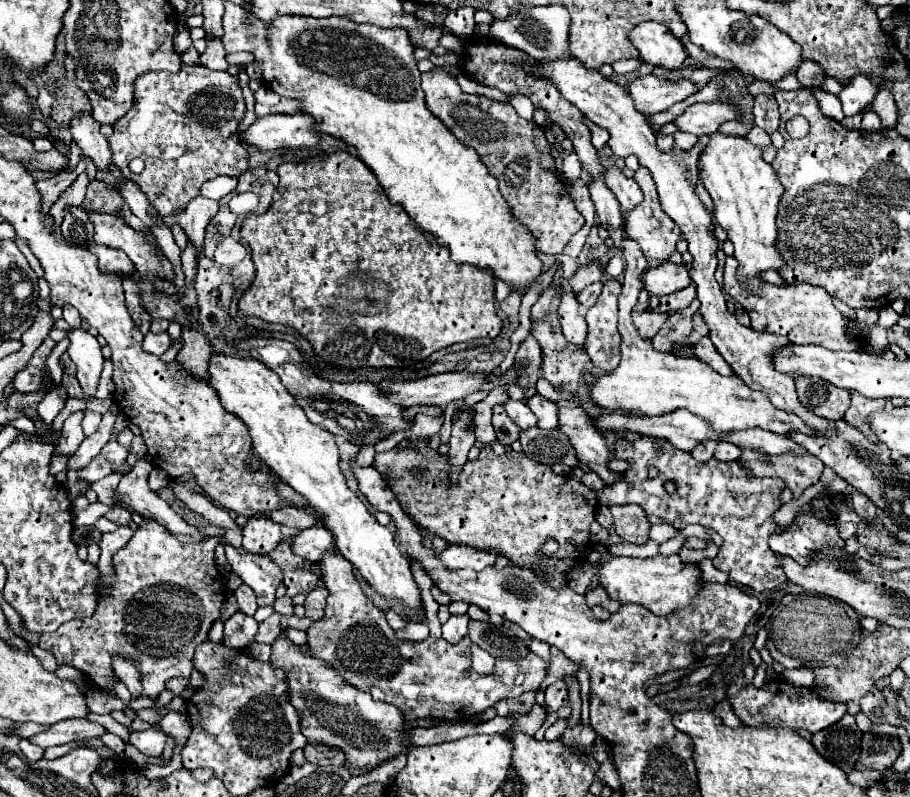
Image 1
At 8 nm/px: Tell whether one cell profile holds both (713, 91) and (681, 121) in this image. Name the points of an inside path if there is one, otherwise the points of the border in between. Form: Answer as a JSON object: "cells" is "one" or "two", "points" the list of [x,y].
{"cells":"two","points":[[685,109],[695,103],[725,102],[728,105],[732,105],[732,108],[735,108],[736,119]]}

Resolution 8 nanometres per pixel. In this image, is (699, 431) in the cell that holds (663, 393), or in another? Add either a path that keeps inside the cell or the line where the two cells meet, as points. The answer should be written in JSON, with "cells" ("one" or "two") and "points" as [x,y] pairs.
{"cells":"two","points":[[629,413],[655,416],[671,413],[671,411],[676,411],[677,409],[687,409],[693,415],[708,421],[708,424],[715,431],[722,432]]}

